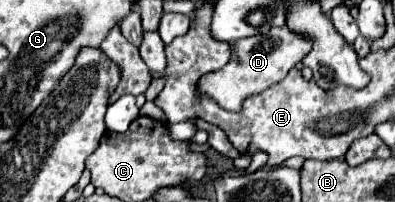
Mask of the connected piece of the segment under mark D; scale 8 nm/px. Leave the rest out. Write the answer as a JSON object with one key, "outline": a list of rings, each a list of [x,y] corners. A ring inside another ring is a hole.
{"outline":[[[287,26],[271,28],[267,34],[257,34],[251,38],[237,40],[233,44],[233,58],[231,62],[213,74],[207,74],[199,80],[199,92],[211,96],[221,108],[225,110],[239,110],[241,102],[251,96],[259,94],[275,82],[281,82],[287,72],[303,60],[303,56],[311,50],[311,40],[303,34],[289,30]]]}

